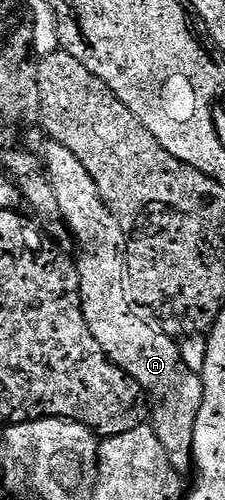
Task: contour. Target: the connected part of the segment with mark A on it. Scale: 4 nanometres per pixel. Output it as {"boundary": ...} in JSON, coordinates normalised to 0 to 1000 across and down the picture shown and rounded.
{"boundary":[[[320,326],[307,332],[271,332],[253,338],[262,362],[244,358],[213,360],[218,390],[213,400],[253,402],[262,422],[276,434],[298,440],[324,470],[324,538],[342,576],[351,580],[351,614],[364,618],[369,638],[382,642],[382,654],[462,710],[511,734],[538,736],[560,746],[564,756],[582,760],[596,772],[613,774],[622,784],[671,782],[698,798],[724,794],[724,814],[742,810],[733,822],[680,826],[680,818],[644,818],[662,832],[662,850],[698,874],[716,874],[716,892],[733,898],[733,908],[751,912],[751,930],[769,930],[782,946],[813,942],[844,944],[858,934],[858,912],[849,908],[849,890],[858,886],[858,858],[867,856],[867,830],[884,822],[884,810],[902,800],[902,760],[880,748],[867,750],[831,736],[831,726],[813,720],[813,710],[796,704],[800,690],[773,676],[724,670],[702,656],[671,648],[627,642],[627,638],[560,626],[560,614],[547,604],[547,572],[538,572],[542,500],[564,490],[564,462],[551,444],[516,436],[489,418],[467,410],[458,396],[444,394],[444,382],[427,366],[396,354],[391,342],[373,332],[347,326]]]}

